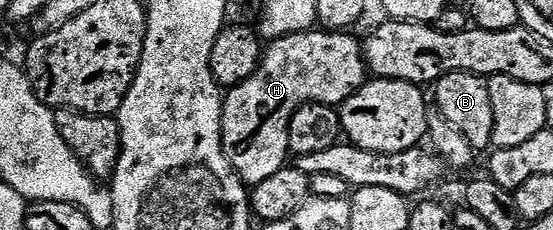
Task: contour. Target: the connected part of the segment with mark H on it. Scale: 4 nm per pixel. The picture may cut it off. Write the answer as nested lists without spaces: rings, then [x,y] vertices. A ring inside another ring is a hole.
[[[307,31],[275,37],[265,46],[257,71],[225,94],[222,150],[243,185],[259,185],[276,175],[276,171],[287,168],[291,156],[288,123],[298,108],[309,101],[341,106],[366,84],[364,45],[350,33],[353,32]]]

